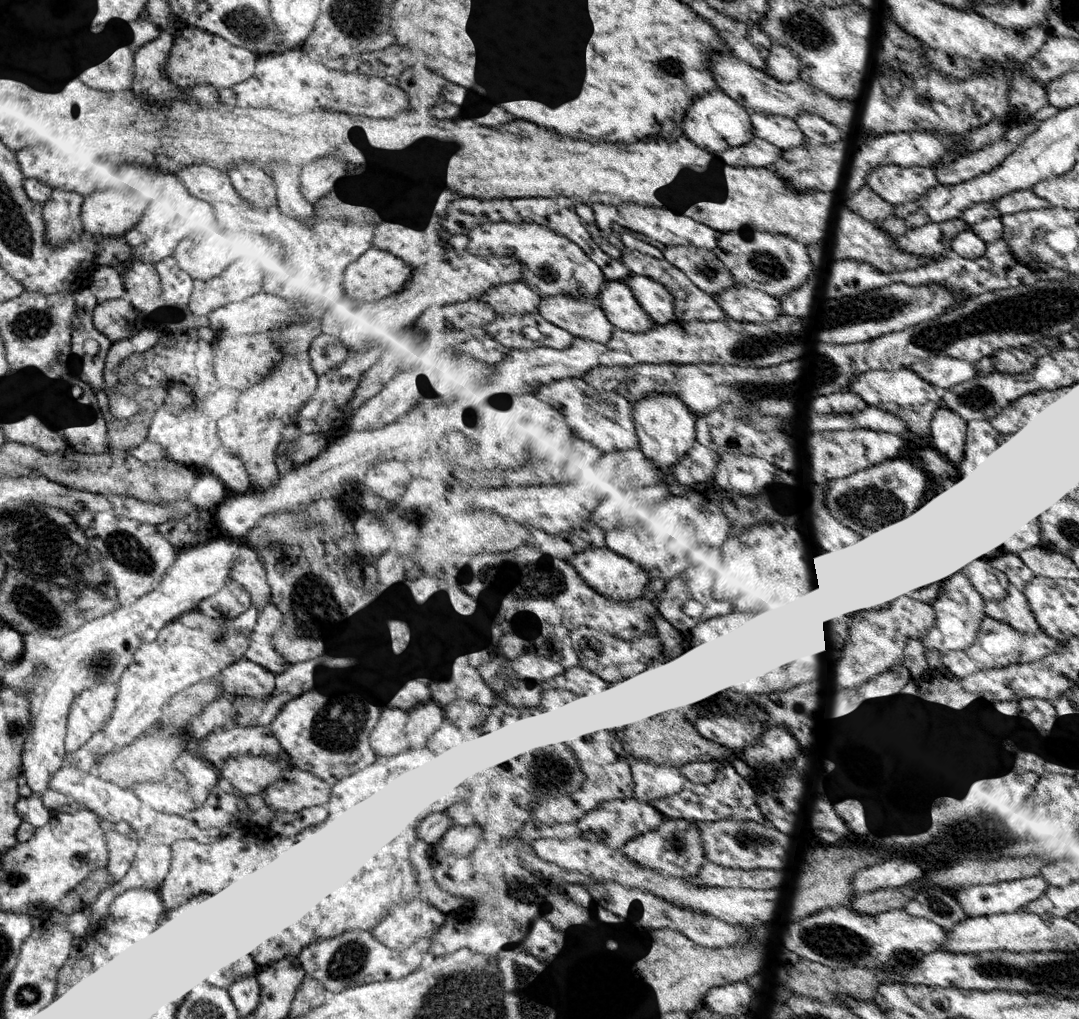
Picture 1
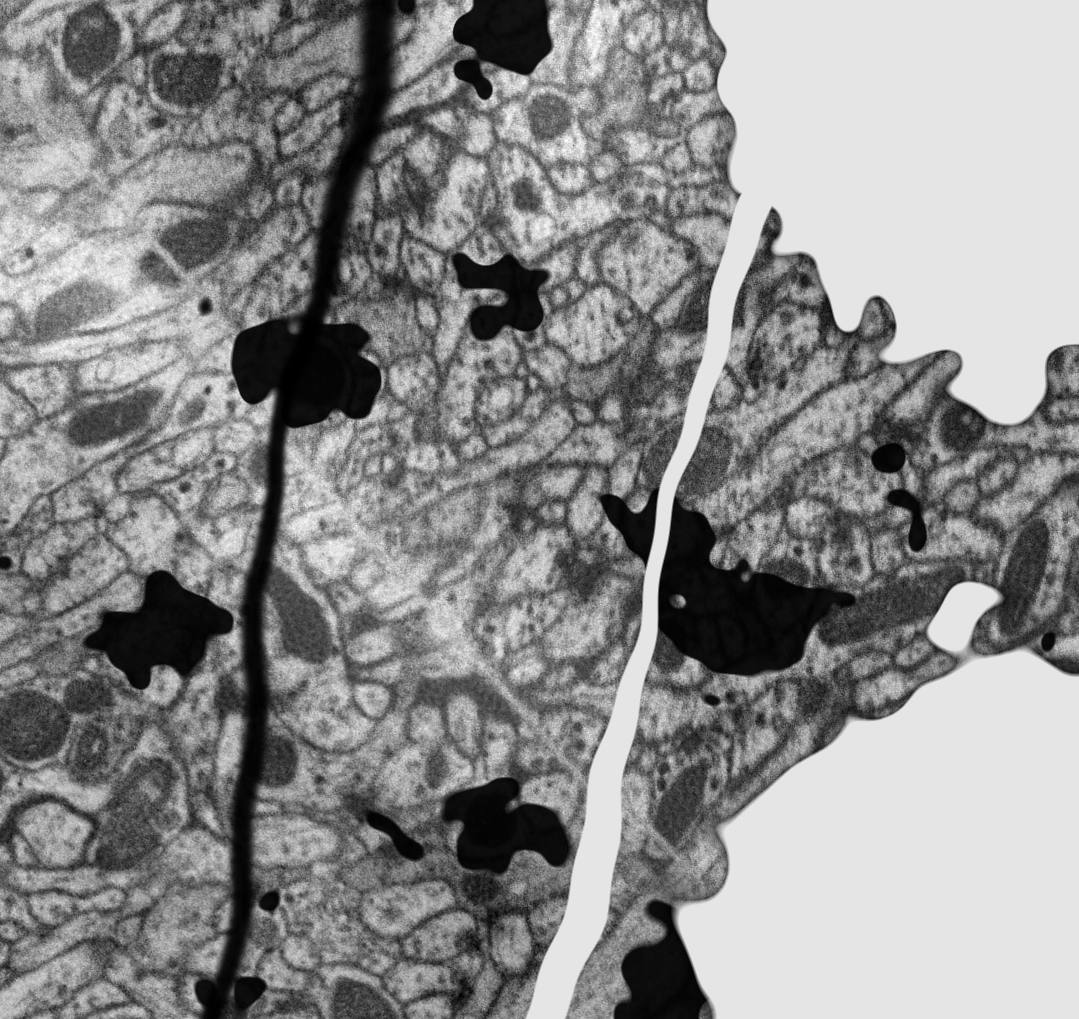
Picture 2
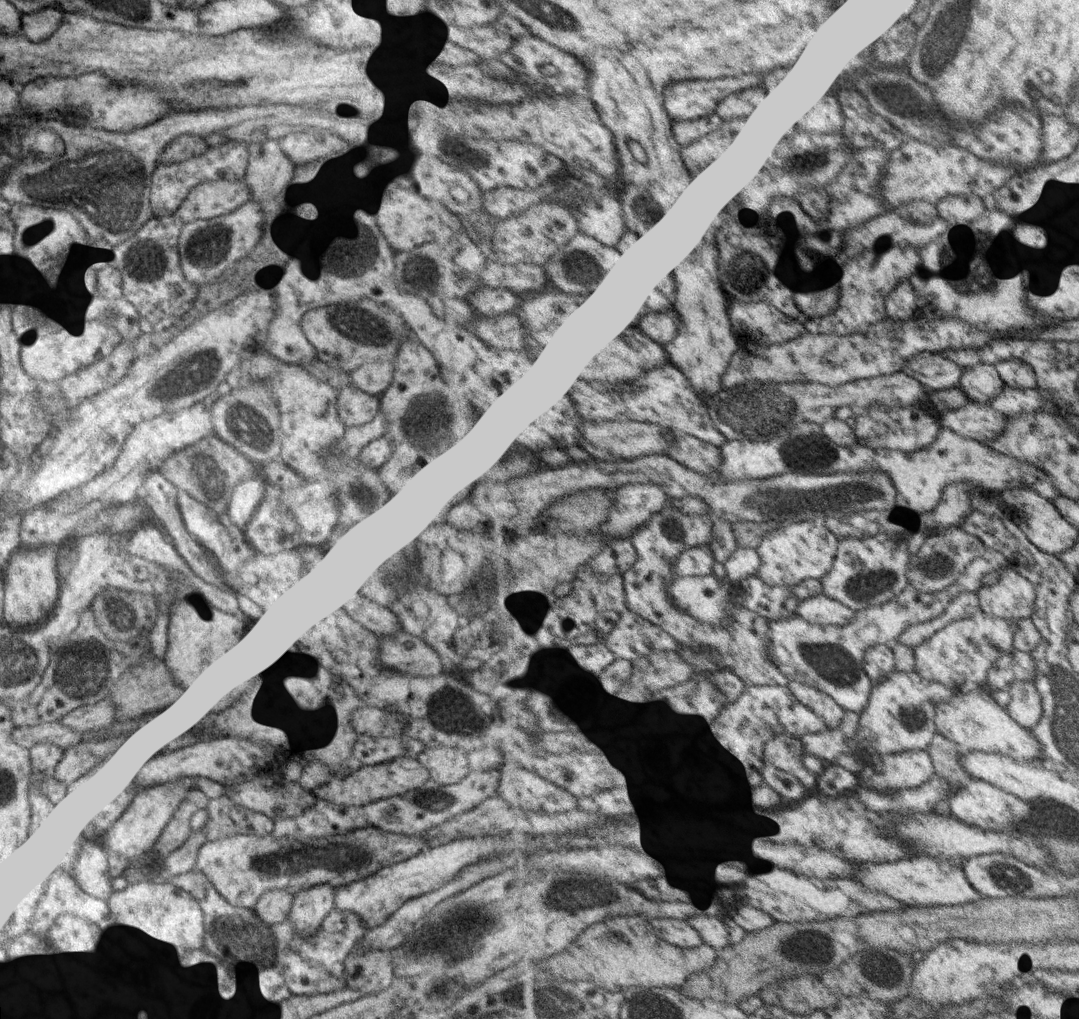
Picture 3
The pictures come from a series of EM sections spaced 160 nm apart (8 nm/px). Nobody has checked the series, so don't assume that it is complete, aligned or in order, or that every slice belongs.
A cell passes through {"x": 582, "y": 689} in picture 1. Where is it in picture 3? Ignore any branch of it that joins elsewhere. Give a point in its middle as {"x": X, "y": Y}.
{"x": 597, "y": 658}

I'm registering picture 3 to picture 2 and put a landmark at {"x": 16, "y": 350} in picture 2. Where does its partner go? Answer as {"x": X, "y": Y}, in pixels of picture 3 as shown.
{"x": 359, "y": 960}

